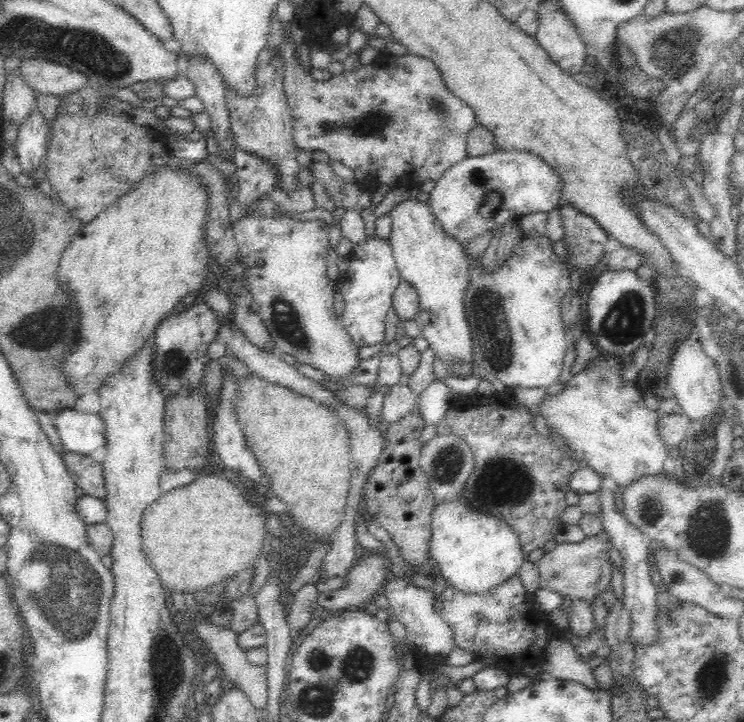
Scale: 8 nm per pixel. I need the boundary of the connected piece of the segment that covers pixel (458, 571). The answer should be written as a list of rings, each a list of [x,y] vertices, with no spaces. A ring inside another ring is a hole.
[[[463,493],[434,506],[428,554],[439,564],[447,586],[474,594],[510,580],[526,560],[518,535],[500,518],[478,512],[463,500]]]

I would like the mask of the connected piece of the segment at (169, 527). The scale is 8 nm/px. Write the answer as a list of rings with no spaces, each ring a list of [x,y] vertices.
[[[204,470],[192,483],[160,494],[160,498],[144,510],[140,524],[142,548],[164,588],[194,595],[220,580],[232,578],[244,568],[255,568],[256,560],[262,554],[264,536],[268,533],[260,513],[260,508],[254,507],[243,495],[239,480],[229,475],[214,476],[214,472],[206,474]]]

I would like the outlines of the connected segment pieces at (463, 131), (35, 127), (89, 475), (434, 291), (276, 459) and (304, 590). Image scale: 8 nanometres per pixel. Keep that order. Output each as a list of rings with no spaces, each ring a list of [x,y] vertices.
[[[286,38],[277,52],[285,68],[283,87],[293,122],[292,143],[296,150],[322,150],[332,160],[340,160],[353,170],[358,188],[370,193],[382,184],[398,188],[440,180],[448,168],[467,157],[466,136],[476,125],[475,112],[447,89],[432,60],[410,53],[395,57],[382,52],[375,58],[376,66],[360,64],[358,70],[357,67],[345,70],[320,81],[304,71],[295,49],[293,40]]]
[[[38,110],[28,114],[26,120],[20,124],[14,146],[23,174],[34,172],[45,158],[46,132],[48,132],[48,125]]]
[[[64,446],[63,461],[70,476],[83,489],[84,494],[104,500],[107,490],[102,462],[92,459],[90,455],[65,450]]]
[[[425,197],[408,199],[394,205],[390,212],[392,230],[389,238],[401,279],[408,282],[418,292],[420,298],[419,310],[413,319],[421,330],[421,336],[428,340],[429,348],[435,352],[435,356],[445,362],[450,369],[452,377],[466,379],[473,374],[470,365],[473,358],[473,340],[469,323],[466,319],[464,298],[469,284],[470,270],[469,258],[465,248],[456,238],[444,233],[442,225],[436,220],[428,206]]]
[[[250,372],[245,380],[236,378],[234,409],[246,442],[254,453],[262,472],[269,480],[265,490],[286,504],[288,517],[297,530],[314,534],[320,541],[331,542],[333,534],[342,525],[346,497],[351,485],[350,439],[348,429],[328,405],[312,401],[307,396],[282,385],[272,384]]]
[[[304,584],[295,590],[290,601],[290,612],[285,615],[290,627],[291,639],[298,638],[301,630],[312,620],[311,610],[317,602],[319,592],[315,584]]]

